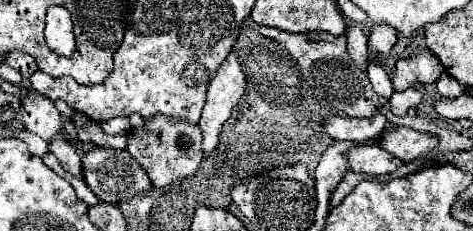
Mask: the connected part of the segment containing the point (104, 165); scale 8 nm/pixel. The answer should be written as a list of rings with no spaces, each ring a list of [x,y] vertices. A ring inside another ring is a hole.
[[[92,148],[92,150],[84,152],[84,156],[82,156],[84,180],[78,180],[78,178],[74,178],[72,174],[68,174],[68,172],[60,166],[60,162],[56,160],[56,156],[52,156],[52,154],[46,154],[46,156],[42,158],[42,162],[44,162],[50,170],[54,170],[58,176],[66,178],[66,180],[72,184],[72,188],[76,190],[78,198],[80,198],[82,202],[86,202],[88,206],[94,206],[94,204],[98,204],[100,200],[102,200],[102,202],[112,202],[112,204],[116,204],[116,202],[120,202],[122,198],[134,196],[134,194],[138,194],[138,192],[146,192],[146,190],[150,190],[150,186],[152,186],[150,180],[148,180],[148,176],[146,176],[146,172],[140,168],[140,164],[136,164],[136,160],[134,160],[126,150]],[[90,190],[92,190],[100,200],[98,200]]]

